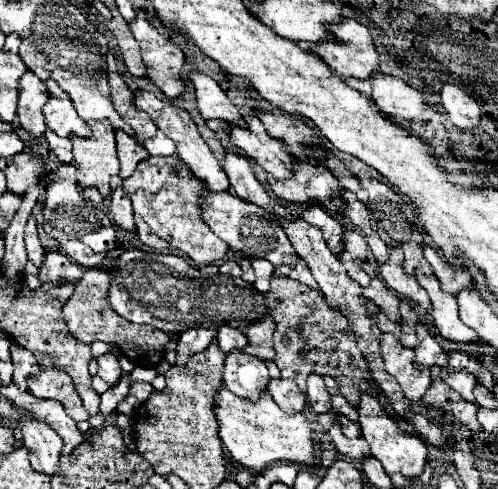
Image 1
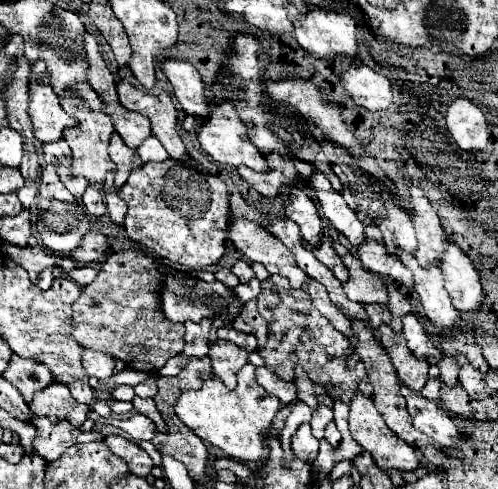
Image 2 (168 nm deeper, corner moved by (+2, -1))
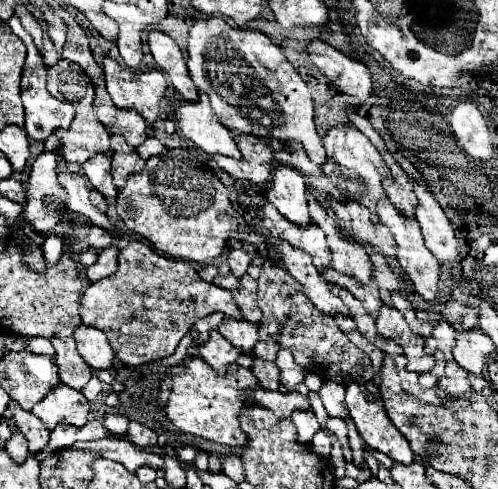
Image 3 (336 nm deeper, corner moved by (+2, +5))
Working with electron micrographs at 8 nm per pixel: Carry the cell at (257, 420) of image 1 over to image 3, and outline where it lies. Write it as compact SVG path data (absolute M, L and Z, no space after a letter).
M193 356L185 366L185 372L171 378L169 400L161 406L161 412L185 434L201 436L223 446L245 446L247 436L239 428L239 412L253 404L241 398L241 392L253 392L257 378L247 368L237 364L227 366L227 374L217 374L201 356Z

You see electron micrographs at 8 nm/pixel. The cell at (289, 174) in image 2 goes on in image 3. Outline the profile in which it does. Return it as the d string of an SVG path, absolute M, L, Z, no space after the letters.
M235 136L235 142L241 150L241 160L233 160L221 154L215 154L219 168L225 170L233 178L243 178L253 184L263 184L273 168L273 148L257 136Z

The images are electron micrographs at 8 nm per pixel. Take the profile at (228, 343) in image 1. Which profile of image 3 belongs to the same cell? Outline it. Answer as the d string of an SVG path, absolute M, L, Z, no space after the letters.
M227 318L221 322L219 326L219 332L233 344L237 346L239 350L251 350L255 344L257 344L257 324L251 324L251 322L237 322L233 318Z

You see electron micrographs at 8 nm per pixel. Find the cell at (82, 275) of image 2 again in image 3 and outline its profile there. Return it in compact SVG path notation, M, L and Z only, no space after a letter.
M109 246L109 248L101 250L97 264L87 268L87 278L91 282L95 282L95 280L101 280L101 278L111 276L113 272L117 272L117 256L119 256L119 248L117 246Z

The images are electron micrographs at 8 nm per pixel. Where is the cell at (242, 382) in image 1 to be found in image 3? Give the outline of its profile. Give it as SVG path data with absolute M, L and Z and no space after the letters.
M219 330L209 332L209 340L199 346L201 358L219 374L225 374L227 366L237 360L241 350L237 350L229 340L225 340Z

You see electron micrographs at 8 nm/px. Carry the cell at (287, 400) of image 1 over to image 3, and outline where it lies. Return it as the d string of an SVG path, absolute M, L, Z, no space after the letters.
M255 358L253 366L251 366L251 372L257 376L259 384L265 390L277 390L279 388L279 370L277 370L275 362L265 362L265 360Z

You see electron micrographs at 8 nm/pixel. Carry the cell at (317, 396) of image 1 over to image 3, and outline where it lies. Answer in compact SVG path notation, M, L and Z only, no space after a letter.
M287 348L277 350L275 364L277 364L277 368L279 368L279 378L281 378L283 386L285 386L289 392L293 392L295 386L297 386L299 382L303 382L305 370L293 360L291 350L287 350Z

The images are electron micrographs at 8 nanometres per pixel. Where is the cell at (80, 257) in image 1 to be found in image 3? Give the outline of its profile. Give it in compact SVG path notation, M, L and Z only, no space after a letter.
M89 228L89 244L93 250L103 250L113 242L113 238L101 228Z

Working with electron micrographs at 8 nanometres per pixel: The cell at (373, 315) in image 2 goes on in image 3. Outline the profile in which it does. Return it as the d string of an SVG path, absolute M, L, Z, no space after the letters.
M369 280L369 282L361 284L361 286L353 286L351 292L353 292L353 296L355 296L357 300L361 300L363 308L365 308L373 318L379 314L379 308L383 306L383 302L381 302L381 298L379 298L379 290L377 290L377 284L375 284L373 280Z

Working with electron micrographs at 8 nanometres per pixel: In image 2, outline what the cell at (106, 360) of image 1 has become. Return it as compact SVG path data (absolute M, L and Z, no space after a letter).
M85 350L83 352L83 366L89 376L95 376L99 380L109 378L115 372L115 360L109 354L101 354L95 350Z

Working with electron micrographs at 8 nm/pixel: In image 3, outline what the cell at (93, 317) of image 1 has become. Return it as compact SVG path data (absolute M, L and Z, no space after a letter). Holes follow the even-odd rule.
M131 240L121 252L119 252L119 270L113 276L107 276L99 282L93 282L83 298L81 298L81 320L89 326L99 328L101 332L105 332L115 356L131 366L141 366L147 362L155 362L155 360L163 360L167 356L171 356L179 344L179 340L191 330L193 322L197 322L199 318L213 314L213 312L223 312L233 320L243 320L243 314L237 306L237 302L233 300L229 290L223 290L215 284L207 284L205 280L199 278L197 270L183 262L183 260L173 260L173 258L163 258L157 252L153 252L145 242L137 242ZM159 278L165 278L165 284L159 284ZM167 280L173 282L183 282L183 284L167 284Z

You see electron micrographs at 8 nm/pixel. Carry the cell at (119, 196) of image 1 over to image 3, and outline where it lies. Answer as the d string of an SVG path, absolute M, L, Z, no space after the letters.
M95 154L91 156L81 168L85 168L85 176L89 180L89 184L93 184L95 190L103 192L105 186L113 186L111 184L111 176L109 176L109 166L111 166L111 158L105 154Z

